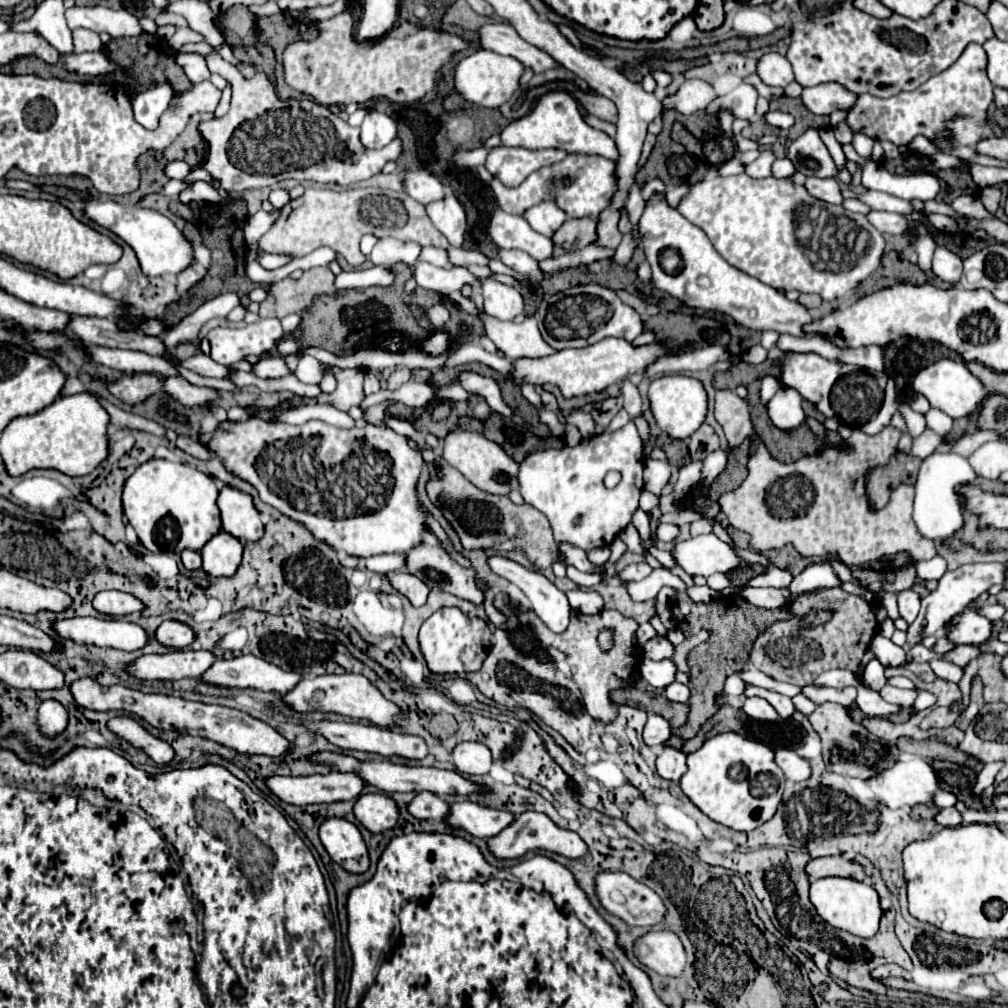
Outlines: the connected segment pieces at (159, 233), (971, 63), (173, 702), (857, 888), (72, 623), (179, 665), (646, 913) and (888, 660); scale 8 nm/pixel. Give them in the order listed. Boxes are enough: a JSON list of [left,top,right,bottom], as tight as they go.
[[83,200,193,276],[845,44,993,146],[71,678,291,756],[809,878,883,938],[55,618,149,650],[129,650,215,680],[595,872,665,926],[869,632,906,667]]

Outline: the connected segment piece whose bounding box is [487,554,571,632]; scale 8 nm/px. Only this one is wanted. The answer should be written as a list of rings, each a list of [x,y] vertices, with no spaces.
[[[493,554],[487,558],[491,570],[525,592],[531,602],[535,614],[547,624],[553,632],[563,632],[569,626],[571,608],[567,602],[565,592],[561,592],[553,582],[549,582],[541,572],[529,570],[509,558]]]

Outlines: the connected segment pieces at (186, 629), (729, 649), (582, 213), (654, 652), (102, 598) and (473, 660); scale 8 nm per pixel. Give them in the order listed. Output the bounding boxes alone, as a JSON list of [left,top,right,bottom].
[[157,620,197,648],[673,592,789,740],[491,154,617,218],[641,638,675,660],[93,590,145,618],[419,608,491,674]]

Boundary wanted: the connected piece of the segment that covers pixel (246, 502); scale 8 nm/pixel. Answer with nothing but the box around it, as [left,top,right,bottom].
[217,486,263,542]

